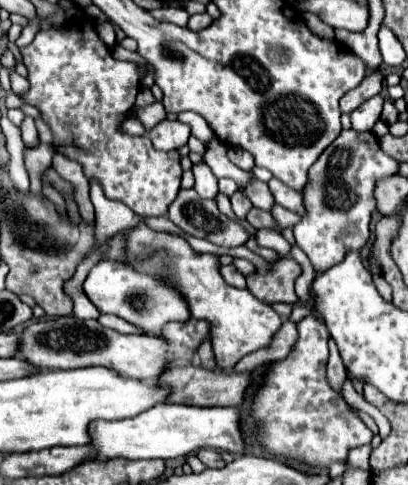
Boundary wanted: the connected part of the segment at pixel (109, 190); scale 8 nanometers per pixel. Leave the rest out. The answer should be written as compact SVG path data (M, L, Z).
M85 18L83 26L65 26L63 30L47 30L37 32L35 40L21 48L23 62L29 70L31 90L23 94L25 102L37 106L43 114L43 120L53 130L53 144L57 152L81 162L85 174L93 174L107 194L107 198L121 200L139 216L165 216L169 204L177 198L181 186L181 164L179 152L159 152L153 148L149 136L127 136L119 132L119 124L123 114L131 110L135 104L135 96L139 92L139 80L145 72L145 66L129 60L115 60L109 48L101 42L97 32L91 28L91 22Z

